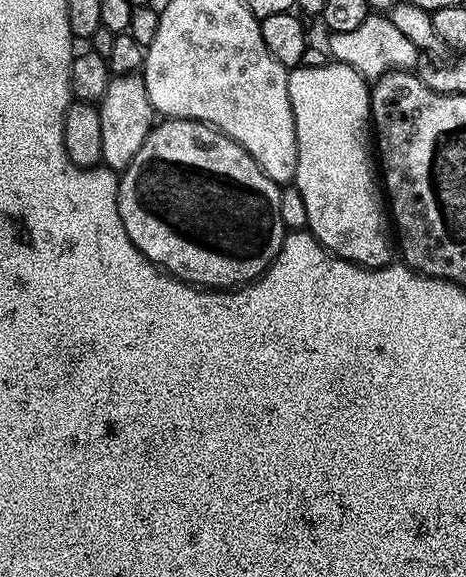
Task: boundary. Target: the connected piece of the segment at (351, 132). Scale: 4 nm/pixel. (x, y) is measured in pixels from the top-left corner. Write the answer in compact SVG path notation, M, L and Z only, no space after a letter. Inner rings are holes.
M328 61L317 68L298 66L288 74L289 101L297 133L297 173L293 187L303 198L306 230L331 254L359 267L385 267L393 259L393 223L373 154L371 92L368 80L344 63Z

